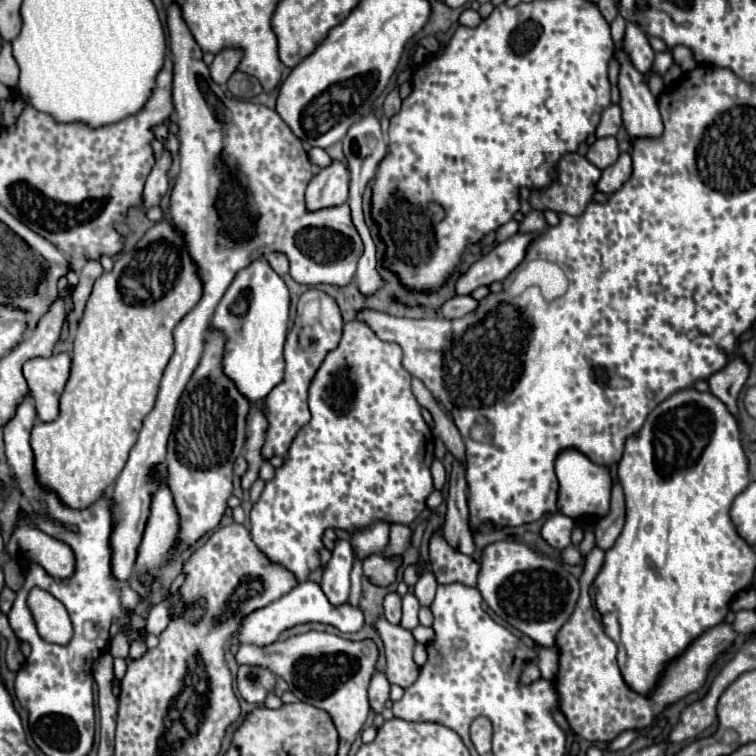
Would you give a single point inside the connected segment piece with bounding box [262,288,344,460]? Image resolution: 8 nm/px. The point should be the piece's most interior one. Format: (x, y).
(317, 329)

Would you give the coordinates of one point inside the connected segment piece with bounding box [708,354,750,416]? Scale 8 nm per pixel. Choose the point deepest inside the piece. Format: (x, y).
(727, 384)

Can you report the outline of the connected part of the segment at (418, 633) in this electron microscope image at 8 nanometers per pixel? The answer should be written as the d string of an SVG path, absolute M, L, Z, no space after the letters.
M418 625L414 628L412 634L418 644L428 643L429 641L432 641L435 636L432 627L425 627L423 625Z

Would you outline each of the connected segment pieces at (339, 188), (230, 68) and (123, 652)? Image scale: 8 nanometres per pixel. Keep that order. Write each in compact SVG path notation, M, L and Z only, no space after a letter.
M332 162L332 166L320 168L306 188L308 212L344 204L348 200L348 182L350 176L342 162Z
M222 50L220 54L216 54L214 62L210 64L210 76L212 80L216 80L216 84L226 84L228 78L234 74L234 70L238 68L238 62L242 58L240 50Z
M118 632L110 642L110 654L114 658L128 658L128 648L130 648L130 642L124 632Z

